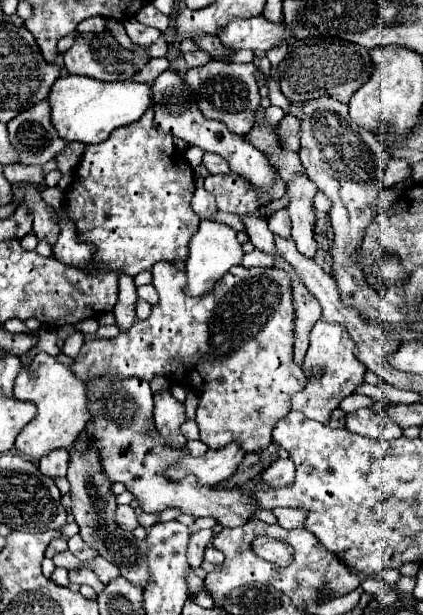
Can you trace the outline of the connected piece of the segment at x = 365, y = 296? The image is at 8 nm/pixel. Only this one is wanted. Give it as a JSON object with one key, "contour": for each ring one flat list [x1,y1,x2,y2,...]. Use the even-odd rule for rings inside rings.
{"contour":[[318,98,302,104,302,132,300,132,300,160,306,168,308,178,332,200,334,208,330,212,334,228,334,278,342,296,342,302,356,308,364,318,380,322,388,332,394,322,404,322,404,316,374,288,364,284,364,276,354,264,354,252,362,244,364,230,374,218,372,204,378,198,380,188,376,186,382,180,384,168,390,160,390,154,372,132,360,128,348,114,348,106,332,98]]}

